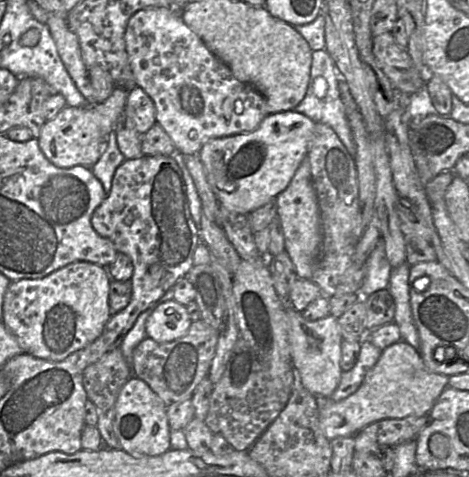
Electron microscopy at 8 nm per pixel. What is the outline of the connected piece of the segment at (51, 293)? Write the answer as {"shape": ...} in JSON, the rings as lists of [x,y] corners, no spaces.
{"shape":[[[86,261],[68,264],[44,278],[10,282],[4,295],[2,321],[26,354],[62,361],[102,334],[111,317],[110,282],[107,268]]]}

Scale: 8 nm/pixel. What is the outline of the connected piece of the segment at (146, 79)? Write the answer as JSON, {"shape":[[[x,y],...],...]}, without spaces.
{"shape":[[[137,11],[127,23],[125,44],[136,85],[153,100],[156,122],[170,136],[176,152],[198,155],[208,140],[250,132],[269,114],[263,96],[234,77],[184,23],[181,11]]]}

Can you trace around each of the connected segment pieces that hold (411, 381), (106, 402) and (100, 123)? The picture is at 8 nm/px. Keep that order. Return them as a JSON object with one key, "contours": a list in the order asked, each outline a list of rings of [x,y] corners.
{"contours":[[[[401,340],[381,351],[378,361],[366,373],[356,392],[341,401],[333,401],[330,397],[317,397],[321,430],[331,441],[337,437],[354,436],[367,425],[379,420],[427,416],[440,394],[448,387],[448,379],[448,376],[429,371],[419,352]]],[[[120,347],[104,354],[83,372],[83,385],[88,399],[97,407],[97,428],[103,447],[120,448],[114,432],[115,404],[122,387],[132,376]]],[[[115,87],[102,103],[88,107],[66,106],[42,127],[38,143],[46,158],[59,168],[83,166],[92,168],[105,151],[109,134],[114,129],[127,104],[128,92]]]]}

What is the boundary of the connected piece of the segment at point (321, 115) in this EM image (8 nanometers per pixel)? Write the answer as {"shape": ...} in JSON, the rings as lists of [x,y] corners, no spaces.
{"shape":[[[325,49],[313,51],[307,92],[303,100],[294,110],[306,115],[314,122],[321,122],[330,126],[339,136],[350,155],[354,158],[356,154],[356,145],[346,118],[345,107],[340,97],[338,75],[336,66]]]}

